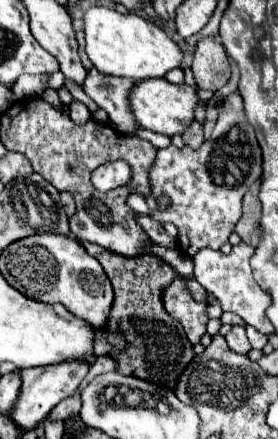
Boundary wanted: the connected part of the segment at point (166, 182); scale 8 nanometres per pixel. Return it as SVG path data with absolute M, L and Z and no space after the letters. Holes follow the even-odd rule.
M232 93L220 107L220 115L210 139L206 139L198 151L188 145L182 149L174 145L158 149L148 171L150 193L146 195L146 203L150 209L150 219L160 225L176 225L180 249L188 257L194 257L204 247L220 249L242 217L244 193L254 181L260 179L260 175L262 155L254 137L254 129L244 117L242 97ZM162 195L170 199L166 209L162 209L158 203Z

